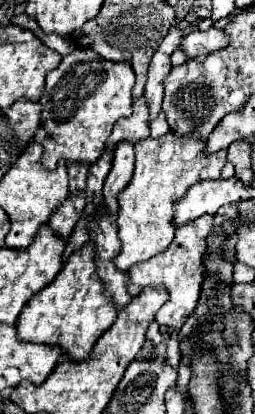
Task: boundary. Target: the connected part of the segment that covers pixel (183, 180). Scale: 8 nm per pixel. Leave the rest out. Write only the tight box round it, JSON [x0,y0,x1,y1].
[113,130,227,272]

